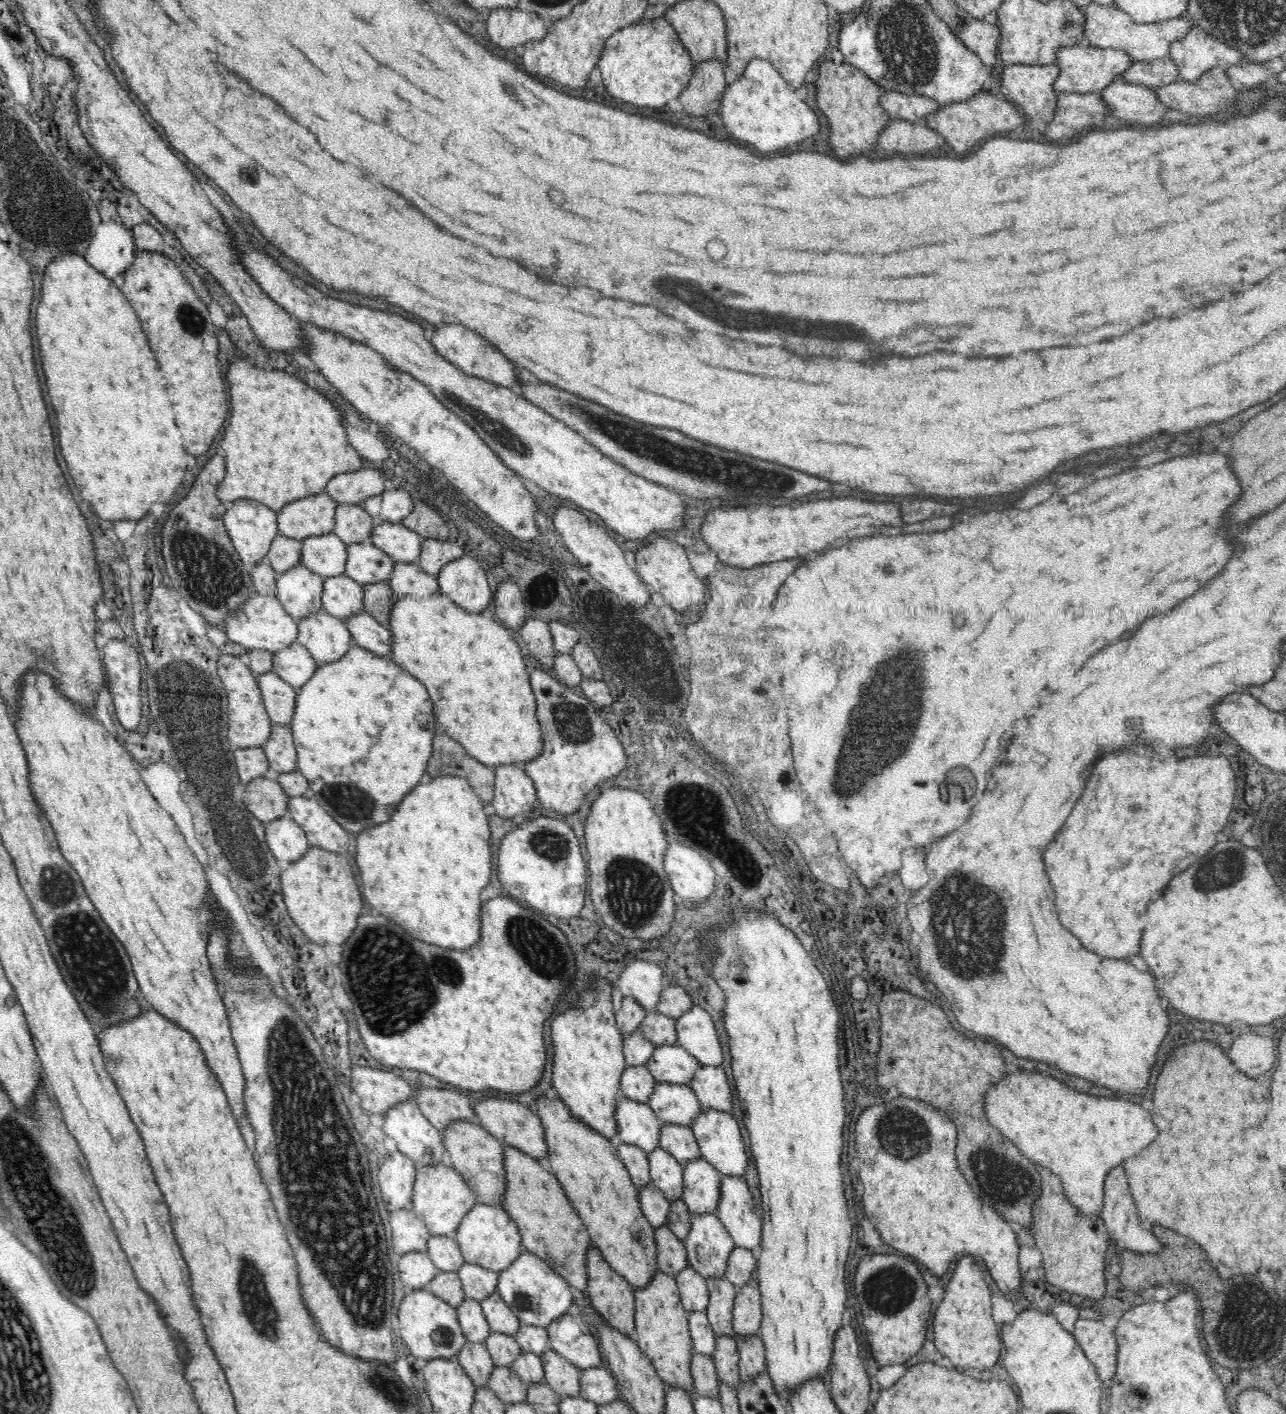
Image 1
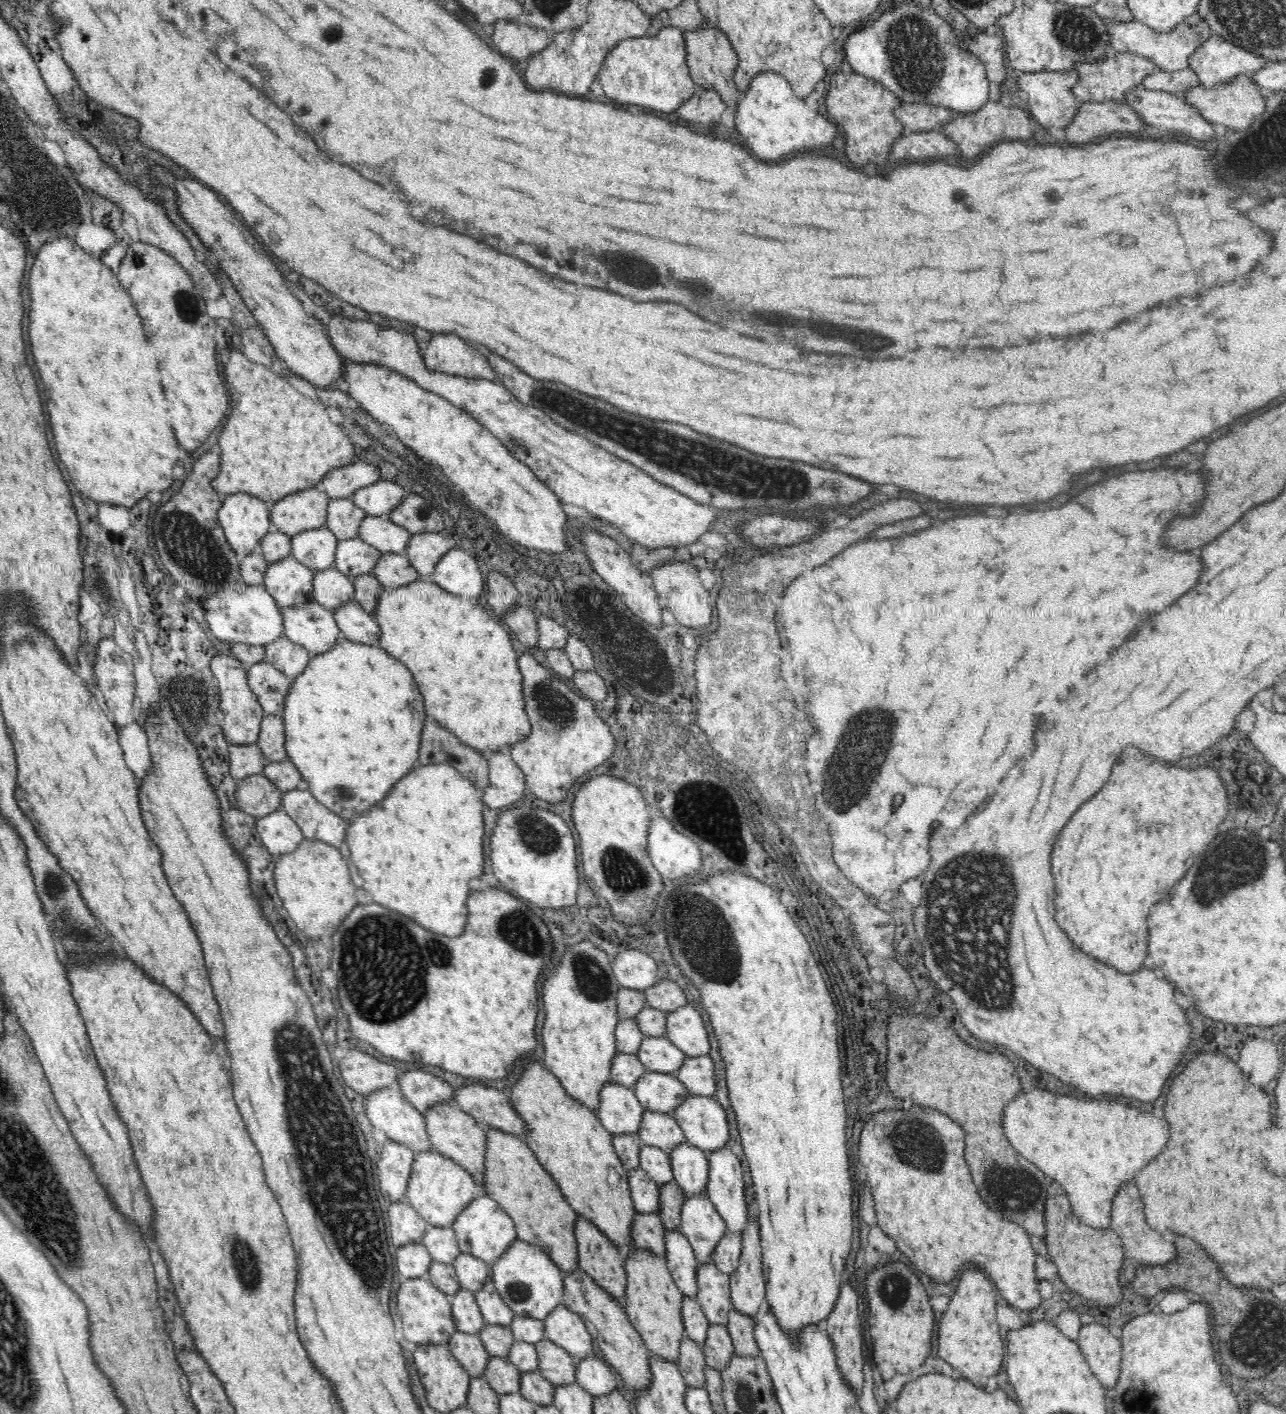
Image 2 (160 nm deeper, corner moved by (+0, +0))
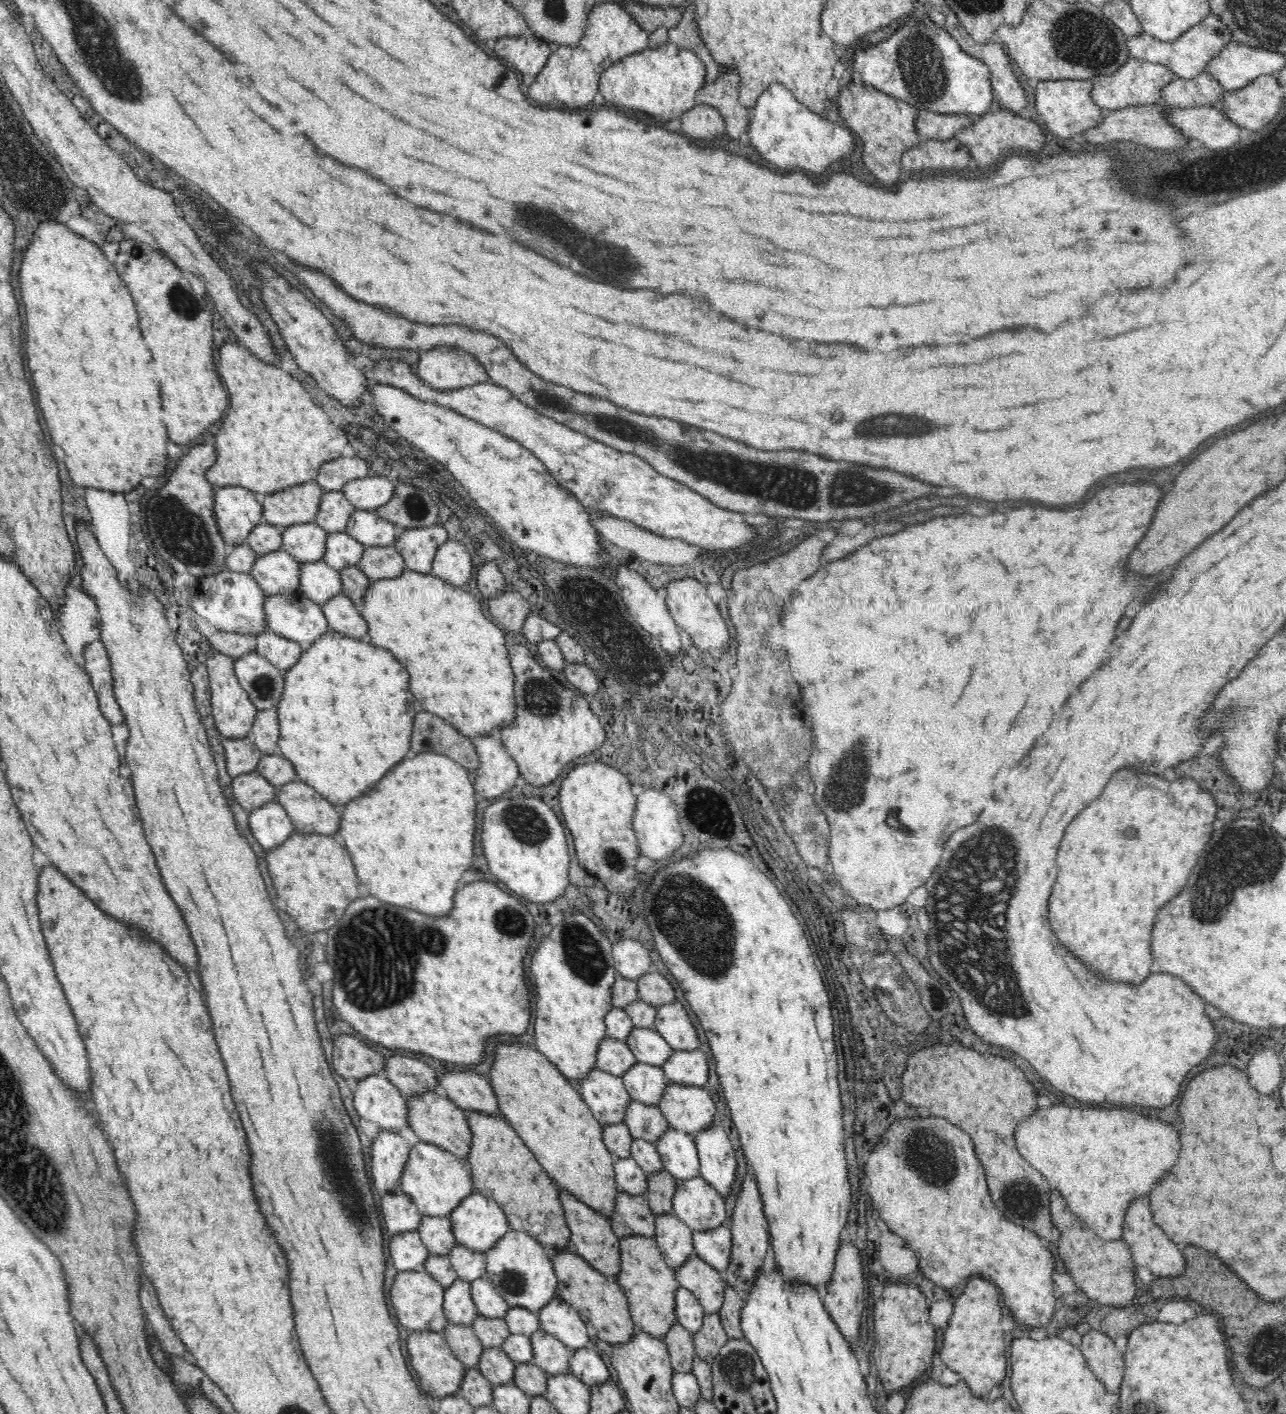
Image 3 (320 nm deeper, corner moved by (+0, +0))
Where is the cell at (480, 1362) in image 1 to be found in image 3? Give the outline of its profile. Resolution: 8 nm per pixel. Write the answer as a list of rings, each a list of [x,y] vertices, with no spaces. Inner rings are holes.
[[[448,1322],[441,1333],[454,1356],[465,1367],[477,1367],[483,1346],[471,1325]]]

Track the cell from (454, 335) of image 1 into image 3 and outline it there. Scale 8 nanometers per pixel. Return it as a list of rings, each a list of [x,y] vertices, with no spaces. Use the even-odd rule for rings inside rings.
[[[452,347],[422,352],[414,370],[424,385],[440,392],[490,382],[484,367],[470,353]]]

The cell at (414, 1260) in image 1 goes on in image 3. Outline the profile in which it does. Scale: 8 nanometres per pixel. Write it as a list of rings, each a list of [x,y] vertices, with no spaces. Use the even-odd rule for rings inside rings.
[[[418,1231],[392,1234],[389,1243],[390,1256],[398,1270],[425,1270],[424,1264],[430,1253]]]

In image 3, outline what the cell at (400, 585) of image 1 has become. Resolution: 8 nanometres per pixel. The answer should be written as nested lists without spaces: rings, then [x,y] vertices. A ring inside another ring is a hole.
[[[365,546],[357,567],[371,580],[396,578],[406,569],[402,555],[394,546]]]

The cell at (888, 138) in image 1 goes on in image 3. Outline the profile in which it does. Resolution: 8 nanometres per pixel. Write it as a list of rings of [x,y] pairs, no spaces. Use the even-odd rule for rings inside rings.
[[[956,138],[947,141],[923,141],[916,148],[908,150],[902,157],[902,167],[912,172],[924,170],[954,170],[968,168],[973,156]]]

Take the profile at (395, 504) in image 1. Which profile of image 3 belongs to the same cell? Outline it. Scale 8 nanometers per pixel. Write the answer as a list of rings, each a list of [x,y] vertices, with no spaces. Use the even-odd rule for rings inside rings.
[[[368,475],[348,480],[341,491],[356,509],[368,511],[384,506],[392,498],[394,484],[384,476]]]

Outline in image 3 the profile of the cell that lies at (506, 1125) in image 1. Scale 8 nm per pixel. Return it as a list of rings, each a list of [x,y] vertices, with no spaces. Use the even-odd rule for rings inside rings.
[[[454,1066],[437,1074],[438,1091],[448,1097],[464,1111],[478,1111],[488,1115],[499,1115],[498,1101],[486,1075]]]

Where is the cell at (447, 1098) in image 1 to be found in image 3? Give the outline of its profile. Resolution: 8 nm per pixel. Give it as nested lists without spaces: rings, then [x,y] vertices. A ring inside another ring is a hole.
[[[392,1055],[386,1058],[383,1072],[406,1097],[438,1090],[436,1070],[422,1059]]]

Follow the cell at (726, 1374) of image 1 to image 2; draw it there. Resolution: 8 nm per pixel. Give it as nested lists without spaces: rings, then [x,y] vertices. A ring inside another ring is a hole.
[[[709,1322],[706,1340],[701,1346],[707,1366],[719,1371],[728,1366],[728,1360],[735,1352],[727,1326],[720,1323]]]

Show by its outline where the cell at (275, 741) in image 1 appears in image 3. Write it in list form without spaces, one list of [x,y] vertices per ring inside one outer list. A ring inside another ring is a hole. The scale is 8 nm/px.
[[[276,708],[257,709],[256,718],[247,735],[263,754],[275,754],[278,751],[279,720]]]

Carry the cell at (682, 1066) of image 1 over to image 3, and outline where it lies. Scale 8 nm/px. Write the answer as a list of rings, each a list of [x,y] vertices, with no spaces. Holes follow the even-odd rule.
[[[632,1028],[625,1041],[637,1062],[652,1066],[661,1067],[673,1050],[658,1031],[650,1028]]]

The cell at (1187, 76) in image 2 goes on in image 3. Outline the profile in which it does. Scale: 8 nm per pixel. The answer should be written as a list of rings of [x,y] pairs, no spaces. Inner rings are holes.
[[[1204,72],[1191,79],[1176,77],[1162,91],[1163,100],[1172,107],[1182,109],[1211,106],[1218,107],[1223,99],[1225,88],[1210,75]]]

